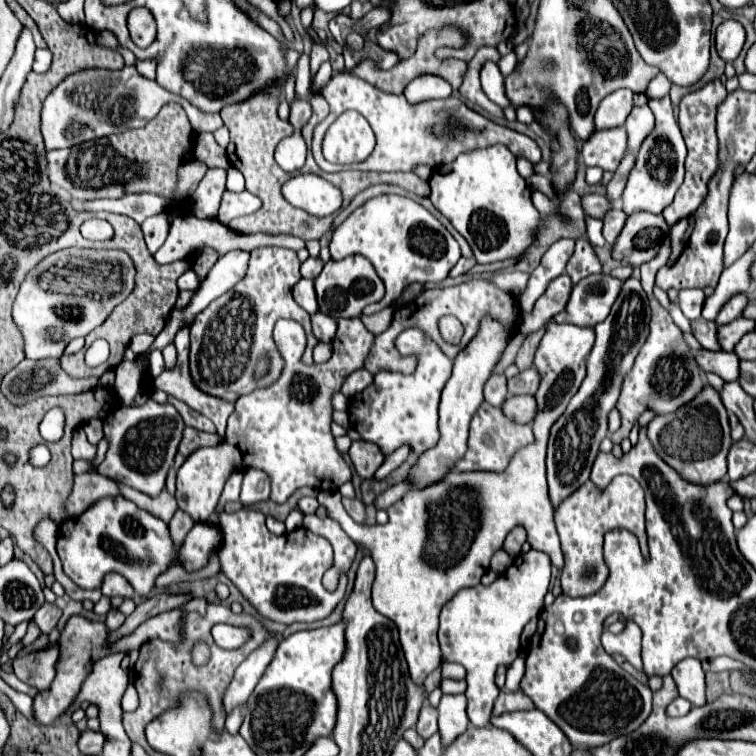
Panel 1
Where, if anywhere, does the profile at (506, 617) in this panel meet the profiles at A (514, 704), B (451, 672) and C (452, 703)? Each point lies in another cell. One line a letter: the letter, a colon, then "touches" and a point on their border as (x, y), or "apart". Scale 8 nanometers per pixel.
A: touches (494, 702)
B: touches (459, 664)
C: touches (466, 708)

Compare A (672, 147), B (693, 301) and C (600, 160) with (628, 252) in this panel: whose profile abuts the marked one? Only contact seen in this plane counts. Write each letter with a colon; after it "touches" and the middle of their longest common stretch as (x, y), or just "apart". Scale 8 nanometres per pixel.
A: touches (644, 210)
B: apart
C: apart

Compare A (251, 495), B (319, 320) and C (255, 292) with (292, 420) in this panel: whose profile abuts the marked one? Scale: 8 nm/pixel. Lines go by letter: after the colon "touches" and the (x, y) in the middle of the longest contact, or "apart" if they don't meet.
A: touches (266, 475)
B: touches (336, 331)
C: touches (280, 354)

